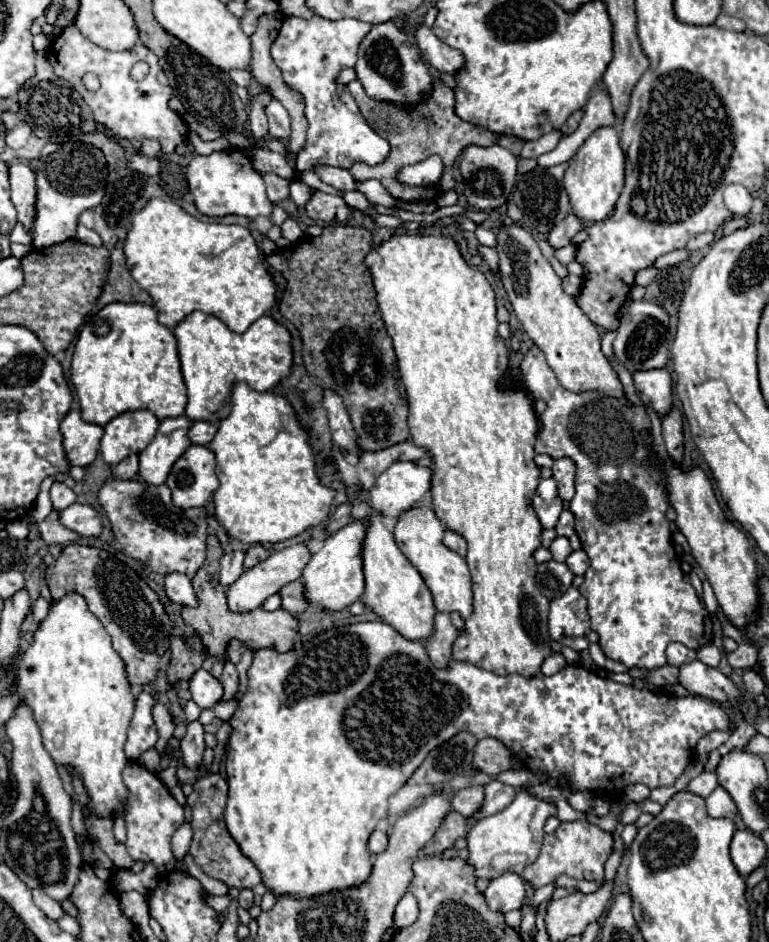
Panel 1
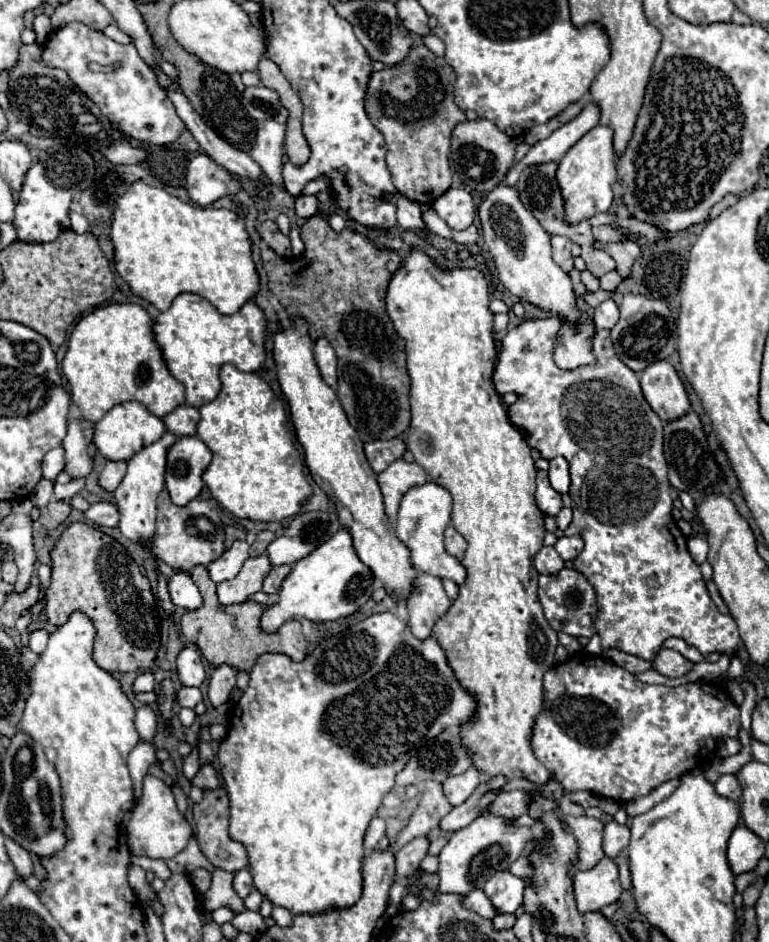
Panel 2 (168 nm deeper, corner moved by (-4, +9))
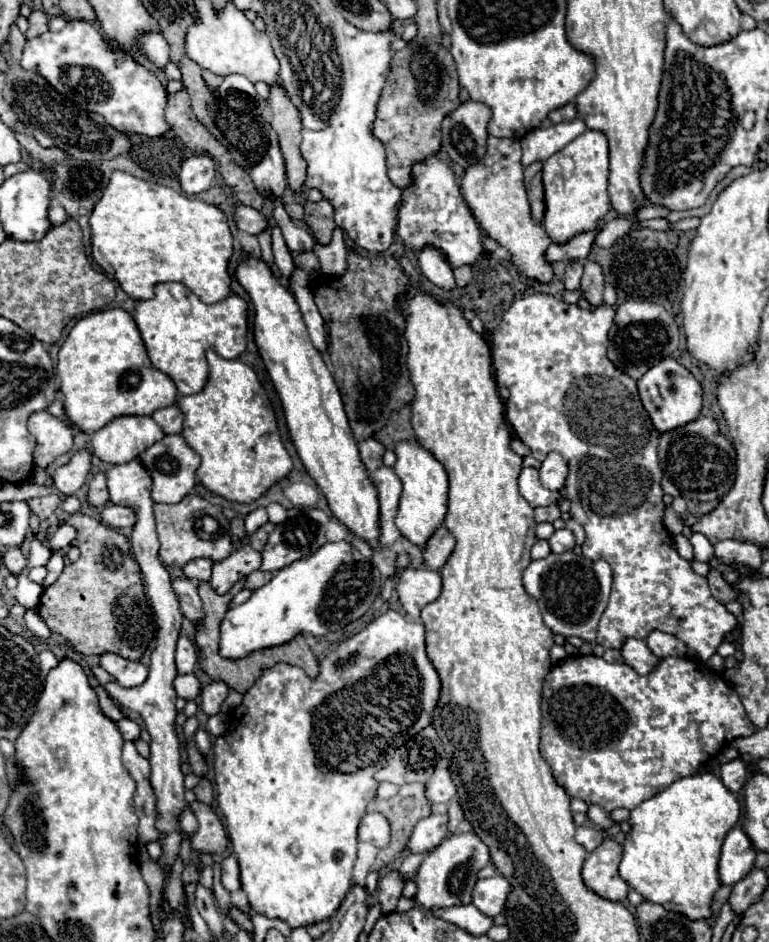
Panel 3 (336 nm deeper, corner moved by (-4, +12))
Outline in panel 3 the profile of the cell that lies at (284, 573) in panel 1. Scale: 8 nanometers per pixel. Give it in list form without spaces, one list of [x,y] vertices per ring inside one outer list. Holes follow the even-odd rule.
[[[244,544],[242,548],[232,552],[226,560],[216,562],[212,566],[212,578],[208,584],[216,594],[226,594],[240,578],[258,570],[260,562],[262,562],[260,552],[256,552],[250,544]]]

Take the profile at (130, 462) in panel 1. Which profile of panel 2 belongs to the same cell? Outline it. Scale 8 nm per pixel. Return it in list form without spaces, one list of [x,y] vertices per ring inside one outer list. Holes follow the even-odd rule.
[[[108,461],[100,473],[100,485],[106,491],[114,491],[120,485],[120,479],[124,477],[126,465],[126,461]]]

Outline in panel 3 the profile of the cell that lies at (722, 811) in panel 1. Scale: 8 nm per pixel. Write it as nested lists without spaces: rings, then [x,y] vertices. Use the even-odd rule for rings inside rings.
[[[740,758],[730,760],[720,766],[720,778],[730,792],[738,792],[748,780],[748,768]]]

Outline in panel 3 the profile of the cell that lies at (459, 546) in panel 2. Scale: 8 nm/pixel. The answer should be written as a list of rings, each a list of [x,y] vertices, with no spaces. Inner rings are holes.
[[[444,526],[436,528],[436,532],[428,538],[428,544],[424,544],[424,548],[422,548],[424,568],[440,570],[446,564],[448,556],[452,554],[452,548],[454,548],[452,534]]]

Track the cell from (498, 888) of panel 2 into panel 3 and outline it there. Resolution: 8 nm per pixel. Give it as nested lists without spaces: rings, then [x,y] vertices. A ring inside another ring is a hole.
[[[492,876],[476,882],[472,892],[472,904],[486,916],[494,918],[504,910],[506,896],[510,892],[510,882],[504,876]]]

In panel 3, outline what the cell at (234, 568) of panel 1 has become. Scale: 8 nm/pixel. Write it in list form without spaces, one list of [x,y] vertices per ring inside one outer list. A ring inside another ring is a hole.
[[[196,558],[196,560],[190,560],[182,572],[184,572],[184,578],[188,580],[196,580],[196,582],[208,582],[210,580],[210,570],[212,570],[212,560],[206,560],[206,558]]]

